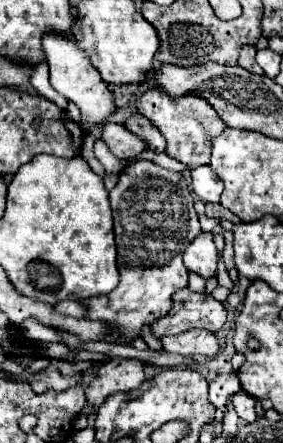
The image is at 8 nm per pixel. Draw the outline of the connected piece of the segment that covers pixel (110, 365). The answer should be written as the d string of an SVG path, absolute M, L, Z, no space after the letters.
M112 359L104 363L94 381L86 387L86 401L92 407L87 417L88 426L94 426L98 407L114 393L122 391L128 393L138 389L144 383L144 363L142 361L128 361L128 359Z

